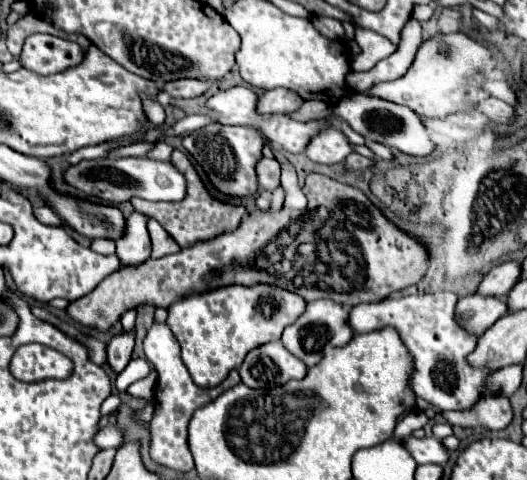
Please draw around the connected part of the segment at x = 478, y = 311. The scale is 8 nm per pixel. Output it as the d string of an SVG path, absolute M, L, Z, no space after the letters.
M471 294L457 302L455 318L457 318L457 322L461 322L465 332L469 332L473 336L481 336L505 312L507 312L507 306L503 300Z

